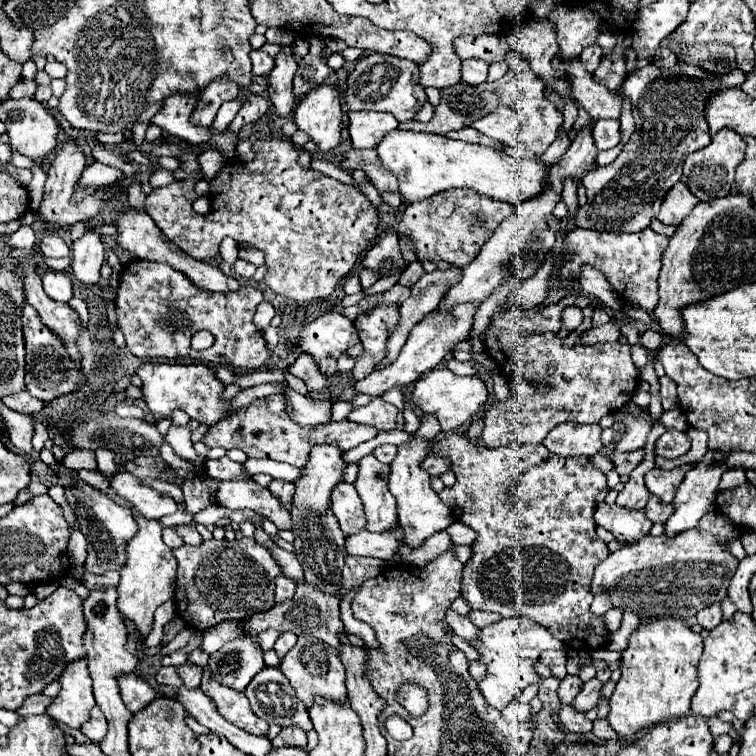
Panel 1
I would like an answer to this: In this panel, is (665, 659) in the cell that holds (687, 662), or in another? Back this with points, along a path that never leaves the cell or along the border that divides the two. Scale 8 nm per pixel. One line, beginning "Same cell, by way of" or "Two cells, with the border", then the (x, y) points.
Same cell, by way of (676, 659)

